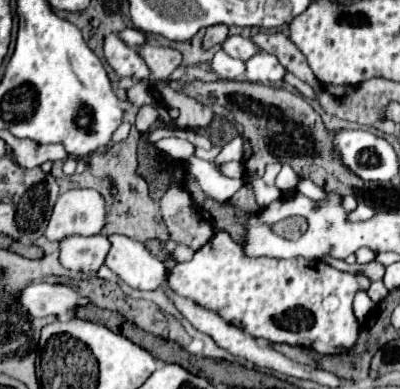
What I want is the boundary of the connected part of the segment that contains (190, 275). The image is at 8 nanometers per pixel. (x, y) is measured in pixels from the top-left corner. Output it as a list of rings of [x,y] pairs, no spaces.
[[[217,231],[213,239],[203,245],[195,257],[187,263],[177,263],[173,271],[169,271],[167,283],[173,291],[183,297],[193,299],[205,309],[217,311],[227,323],[251,333],[255,339],[265,339],[269,343],[287,343],[293,347],[307,347],[321,355],[339,355],[355,347],[359,337],[359,319],[353,313],[353,297],[357,291],[369,289],[369,277],[361,273],[343,273],[323,261],[307,261],[307,259],[269,259],[259,257],[251,259],[243,255],[239,243],[235,243],[229,233]]]

